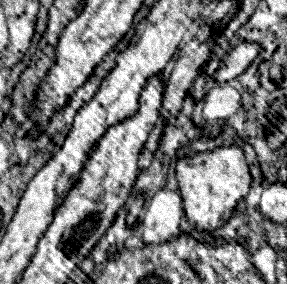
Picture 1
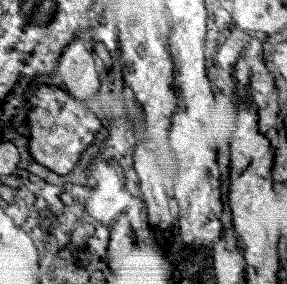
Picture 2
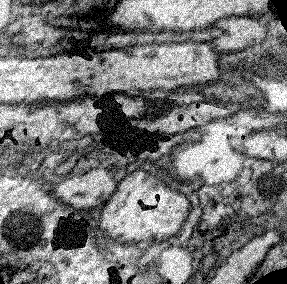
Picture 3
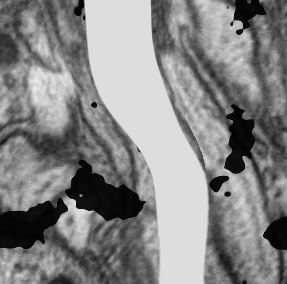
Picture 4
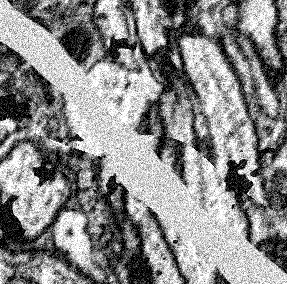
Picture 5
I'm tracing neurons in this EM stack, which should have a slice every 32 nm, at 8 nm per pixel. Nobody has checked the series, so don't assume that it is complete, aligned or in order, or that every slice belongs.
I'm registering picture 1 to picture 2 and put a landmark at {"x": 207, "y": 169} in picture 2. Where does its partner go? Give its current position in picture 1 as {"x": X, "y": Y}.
{"x": 124, "y": 62}

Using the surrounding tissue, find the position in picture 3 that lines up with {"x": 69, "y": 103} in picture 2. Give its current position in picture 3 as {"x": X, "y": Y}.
{"x": 119, "y": 197}

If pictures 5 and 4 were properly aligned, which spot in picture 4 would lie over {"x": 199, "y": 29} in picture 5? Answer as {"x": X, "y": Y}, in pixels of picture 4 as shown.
{"x": 175, "y": 50}

